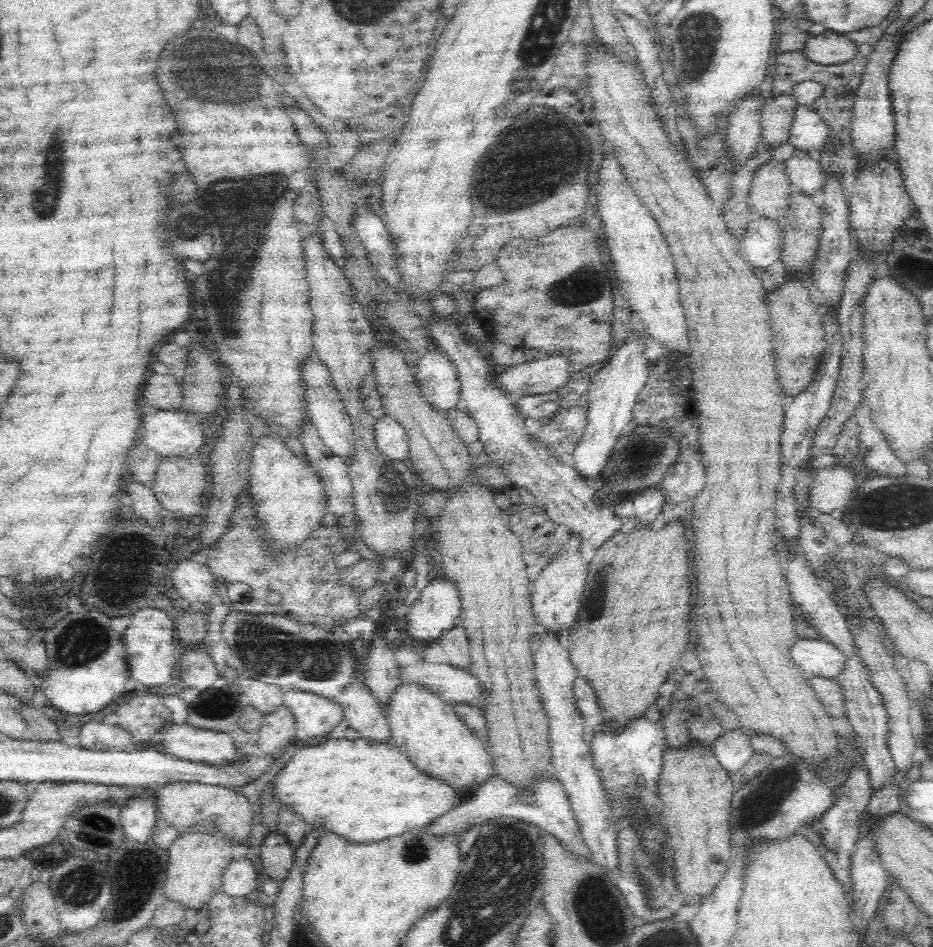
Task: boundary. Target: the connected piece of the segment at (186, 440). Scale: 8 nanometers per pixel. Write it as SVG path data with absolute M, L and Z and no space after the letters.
M147 411L142 420L140 442L148 444L160 458L192 456L204 444L200 420L190 411Z

